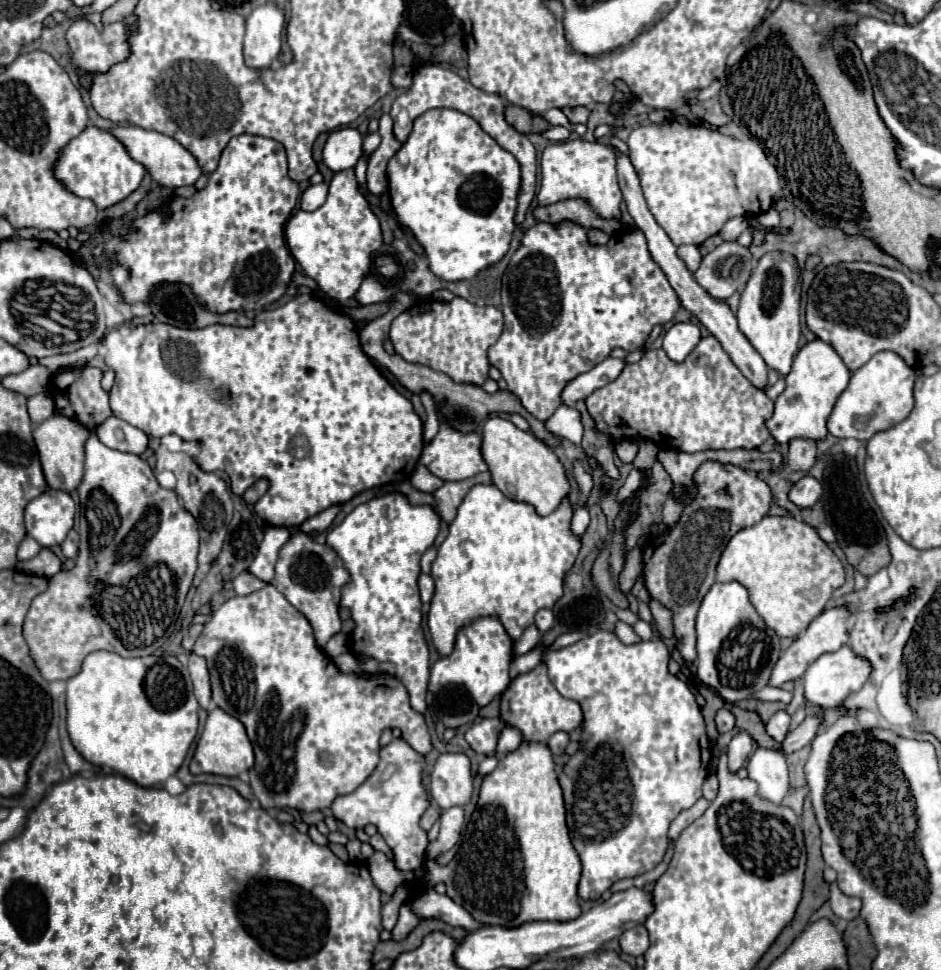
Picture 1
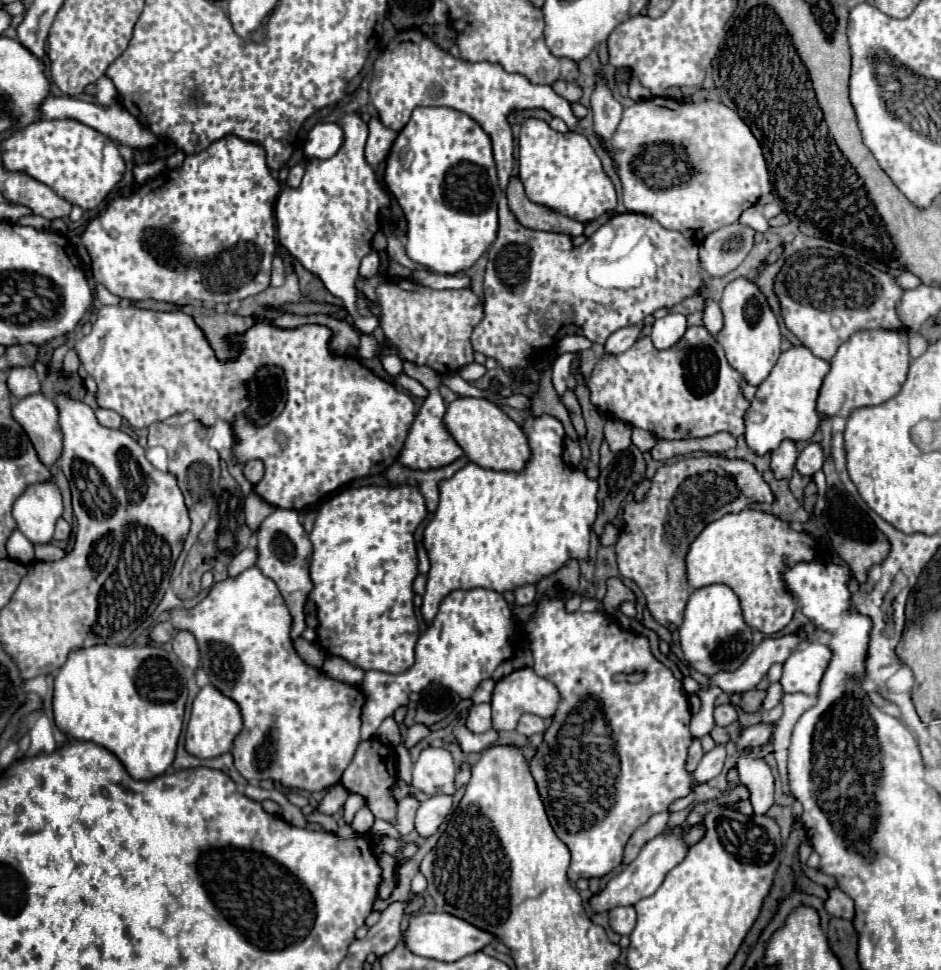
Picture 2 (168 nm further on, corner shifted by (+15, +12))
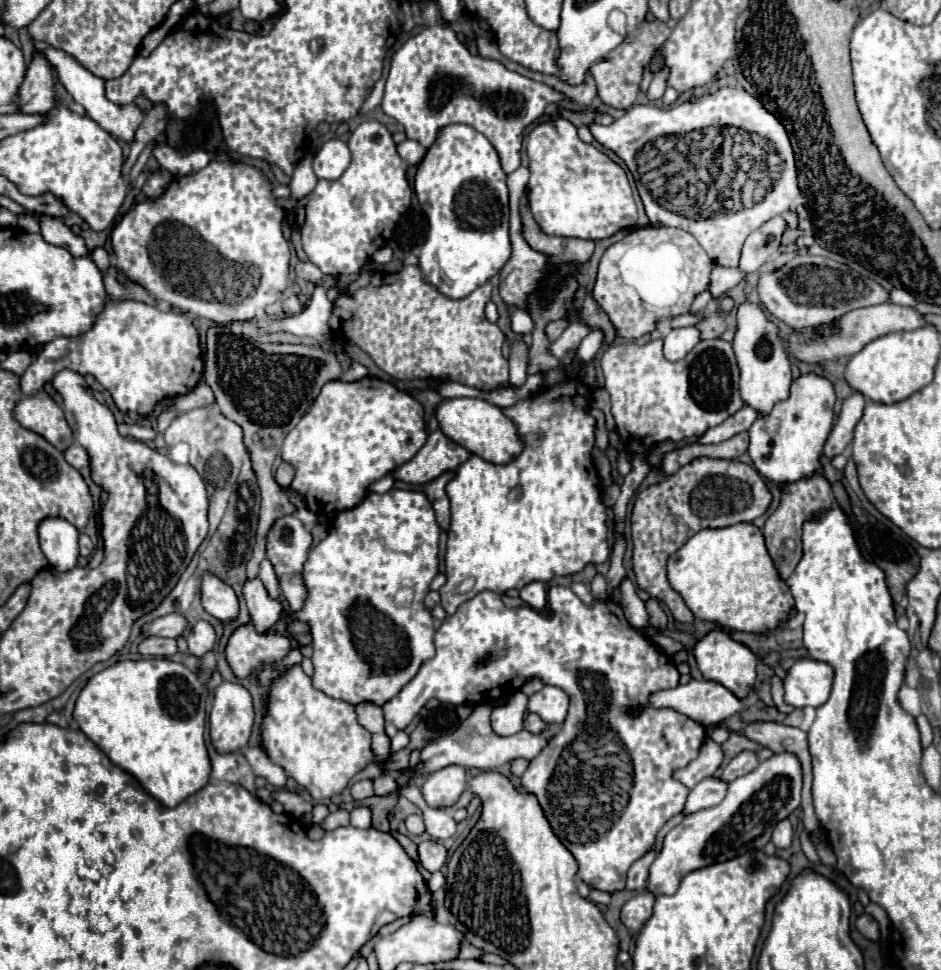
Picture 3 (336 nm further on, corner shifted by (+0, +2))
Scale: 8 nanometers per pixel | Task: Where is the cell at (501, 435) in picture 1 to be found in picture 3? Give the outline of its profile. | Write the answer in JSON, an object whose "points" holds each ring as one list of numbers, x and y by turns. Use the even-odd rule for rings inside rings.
{"points":[[456,397,442,399,436,405,436,419,440,423,440,431,468,449,470,453,484,455,484,459,492,459,492,463,508,463,514,455,520,455,520,439,516,435,514,423,502,413,500,407,488,403,478,397]]}

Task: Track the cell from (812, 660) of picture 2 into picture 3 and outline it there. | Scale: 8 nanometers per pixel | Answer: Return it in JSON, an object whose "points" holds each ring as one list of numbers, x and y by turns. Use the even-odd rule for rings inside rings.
{"points":[[798,659,782,679,784,701,792,707,820,707,832,689,834,671,828,663,814,659]]}

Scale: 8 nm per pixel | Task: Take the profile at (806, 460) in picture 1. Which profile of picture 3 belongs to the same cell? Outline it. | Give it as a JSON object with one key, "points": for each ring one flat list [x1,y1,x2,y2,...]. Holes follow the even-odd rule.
{"points":[[814,475,808,479,800,479,796,483,782,485,782,497,776,511,766,519,762,527,762,535,766,541,766,549,778,569,780,579,788,579,796,569,802,557,802,525,818,511,828,511,834,505,834,495,830,483,822,475]]}

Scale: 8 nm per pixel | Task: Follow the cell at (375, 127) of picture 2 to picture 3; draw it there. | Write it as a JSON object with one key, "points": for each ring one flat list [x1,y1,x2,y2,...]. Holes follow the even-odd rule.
{"points":[[406,139,404,143,398,145,398,151,400,151,400,157,402,157,408,165,418,165,418,163,422,163,422,159,424,159,424,155,426,155,428,149,422,147,420,143,412,141,412,139]]}

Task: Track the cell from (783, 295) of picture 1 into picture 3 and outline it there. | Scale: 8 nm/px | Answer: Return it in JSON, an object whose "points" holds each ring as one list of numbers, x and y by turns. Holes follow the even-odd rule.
{"points":[[742,303,738,307,738,329,734,335,734,353,740,367,740,397,750,405,758,417,772,411,774,403,788,399,790,395,790,359,784,355,784,345,778,337,778,329,770,323,764,311,754,303]]}

